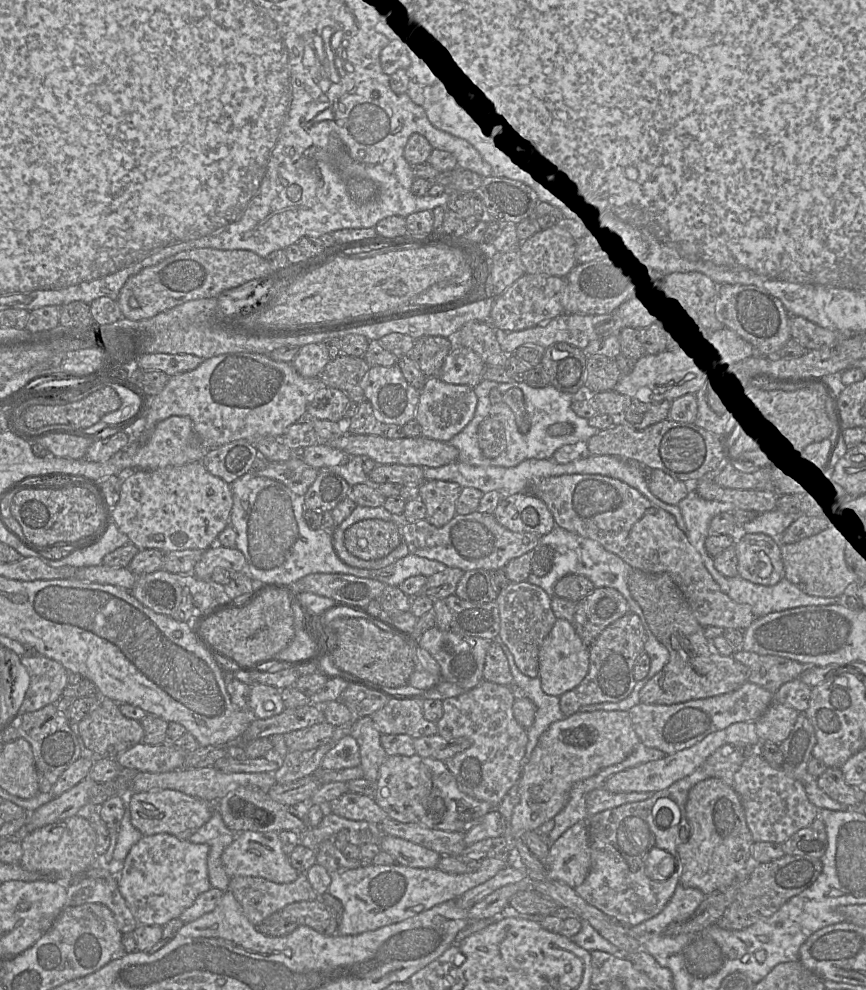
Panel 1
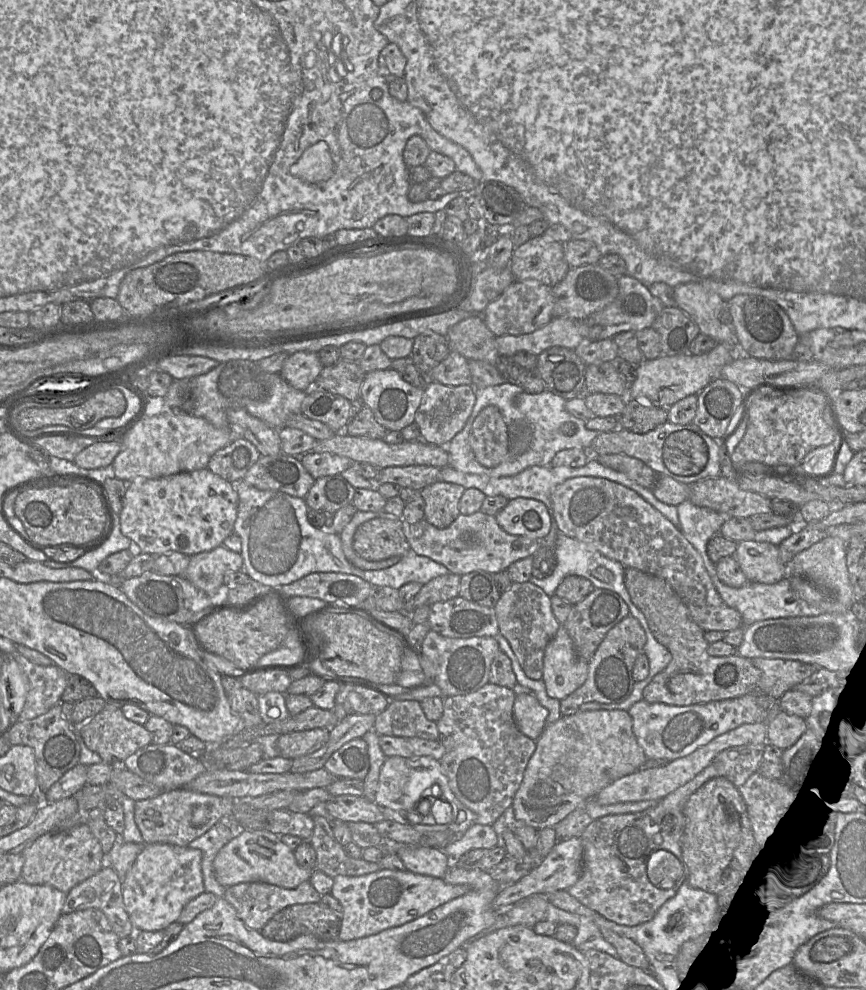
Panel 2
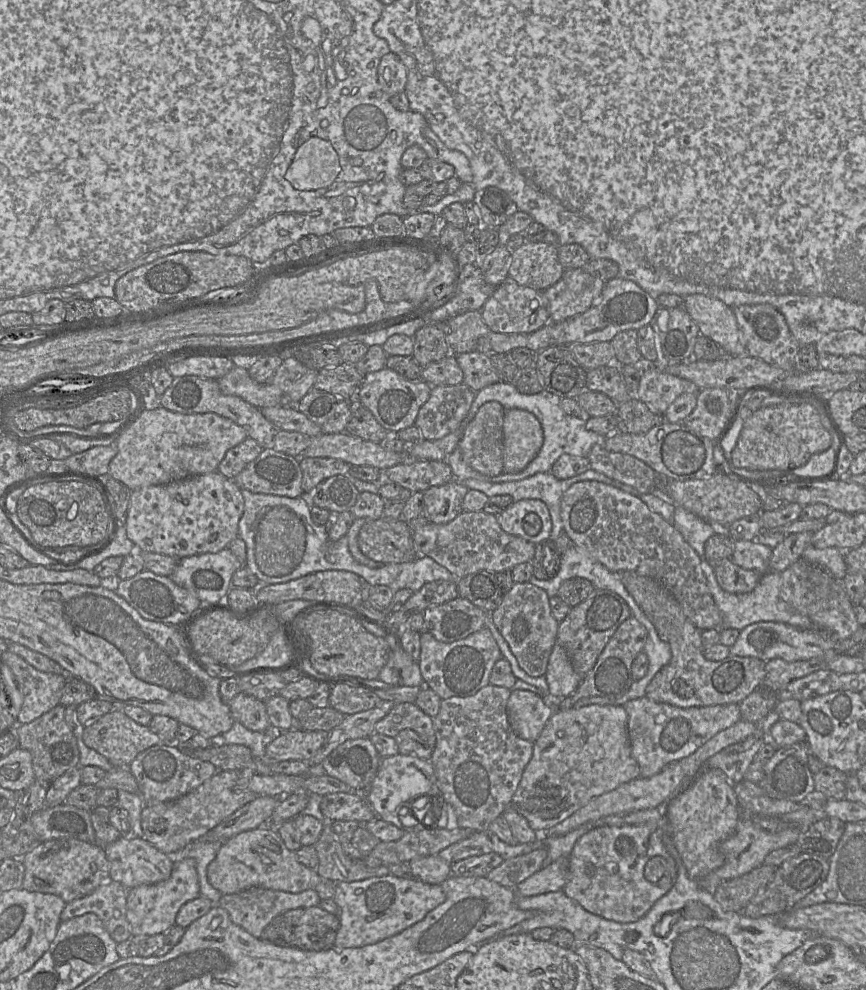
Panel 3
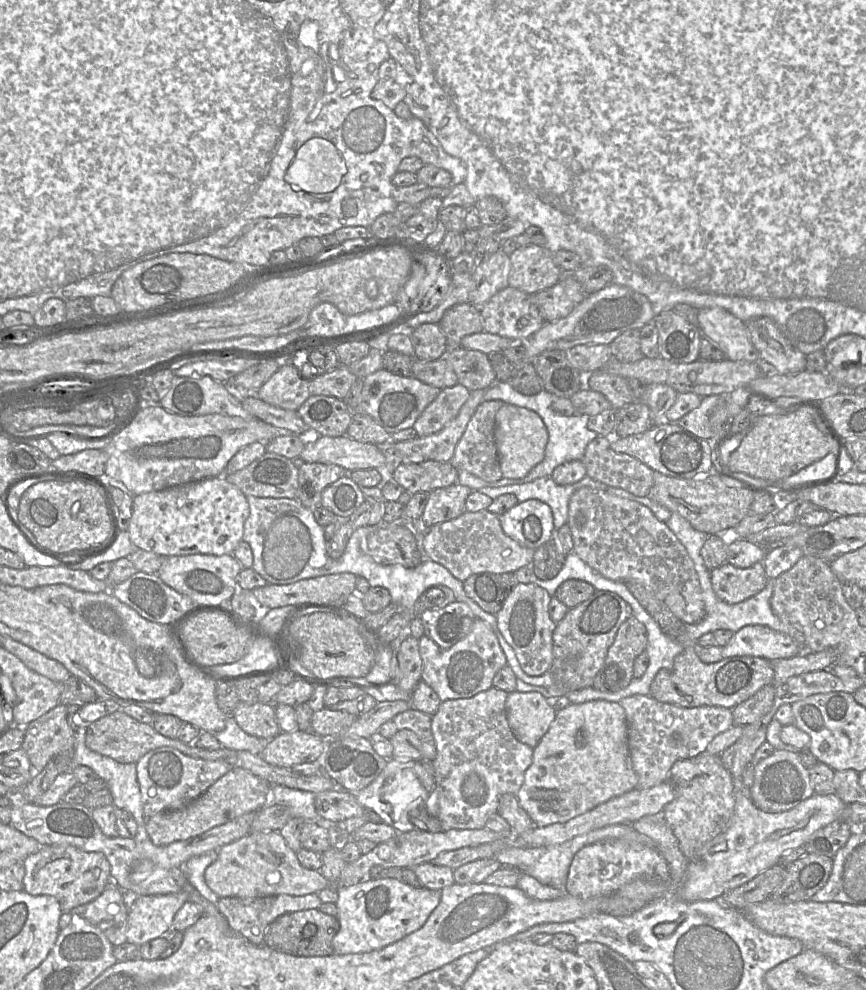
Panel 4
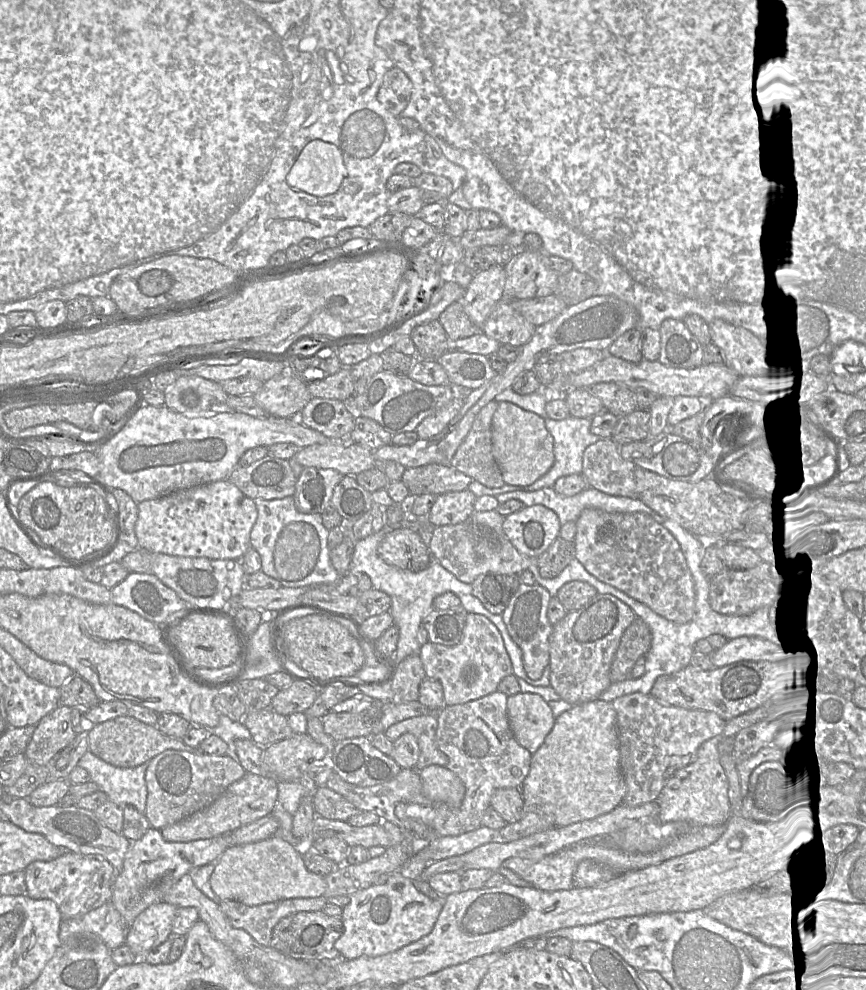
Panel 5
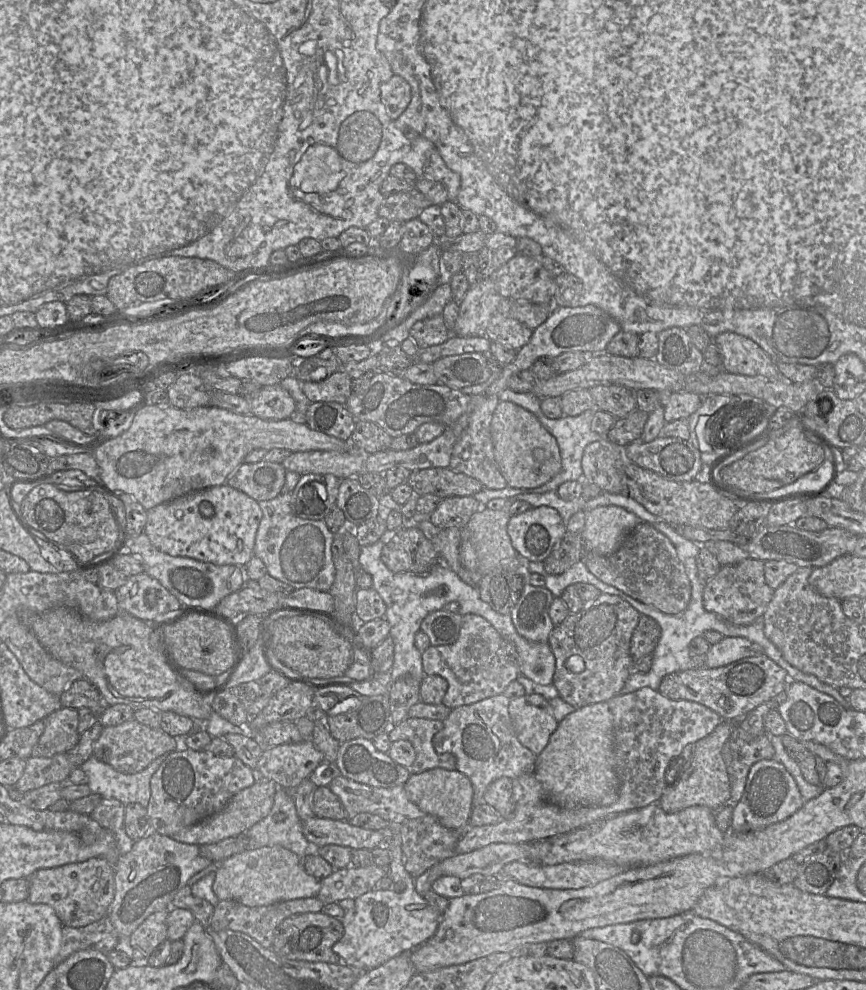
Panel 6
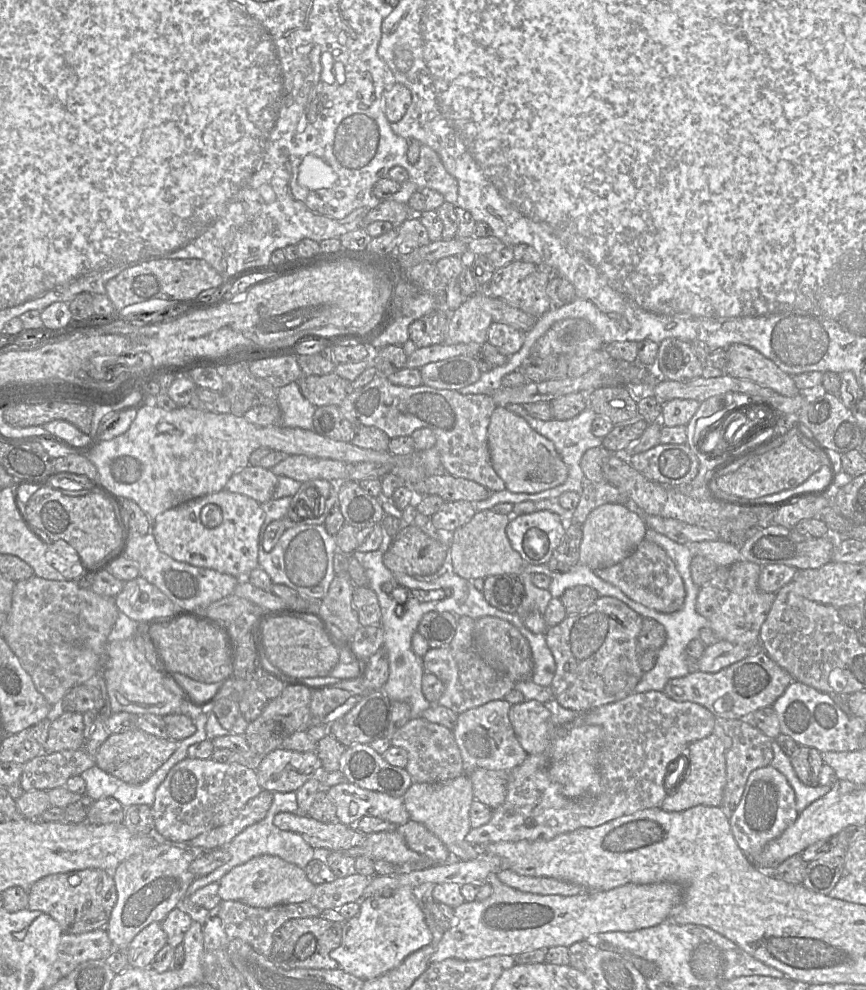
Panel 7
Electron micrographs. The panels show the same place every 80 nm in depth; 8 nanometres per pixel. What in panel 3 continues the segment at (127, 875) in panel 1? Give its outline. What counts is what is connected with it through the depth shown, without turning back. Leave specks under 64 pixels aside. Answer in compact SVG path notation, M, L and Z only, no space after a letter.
M178 858L167 880L127 890L126 916L132 933L131 938L165 934L176 925L176 916L181 907L200 896L196 862L192 858Z

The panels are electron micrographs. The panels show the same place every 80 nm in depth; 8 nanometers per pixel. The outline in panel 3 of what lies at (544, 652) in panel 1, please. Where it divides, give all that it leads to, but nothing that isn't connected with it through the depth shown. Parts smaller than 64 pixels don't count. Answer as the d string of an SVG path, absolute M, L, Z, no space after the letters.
M557 643L550 654L545 678L549 693L558 698L572 694L583 680L583 677L574 670L564 648Z

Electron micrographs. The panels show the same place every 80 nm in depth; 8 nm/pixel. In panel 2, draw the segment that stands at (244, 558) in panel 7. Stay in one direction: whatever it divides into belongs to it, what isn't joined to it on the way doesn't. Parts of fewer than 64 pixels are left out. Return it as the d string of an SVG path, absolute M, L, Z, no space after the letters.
M208 468L154 479L136 477L127 482L123 508L119 514L120 529L124 536L139 546L142 553L162 555L178 552L193 556L223 545L224 540L234 532L238 501L235 485Z

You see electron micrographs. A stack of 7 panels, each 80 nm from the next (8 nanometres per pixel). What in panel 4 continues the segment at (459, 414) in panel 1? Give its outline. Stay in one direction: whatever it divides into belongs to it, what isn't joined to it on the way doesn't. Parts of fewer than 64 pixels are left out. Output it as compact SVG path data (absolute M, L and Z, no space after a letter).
M459 383L442 389L437 398L425 408L415 422L413 428L418 437L441 431L457 416L469 395L470 391Z

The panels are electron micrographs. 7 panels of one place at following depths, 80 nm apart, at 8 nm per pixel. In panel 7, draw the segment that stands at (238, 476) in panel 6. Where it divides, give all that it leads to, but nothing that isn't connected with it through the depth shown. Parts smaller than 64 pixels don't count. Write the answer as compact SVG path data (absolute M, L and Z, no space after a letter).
M248 465L228 480L225 489L251 497L262 504L273 498L277 482L278 476L271 469Z

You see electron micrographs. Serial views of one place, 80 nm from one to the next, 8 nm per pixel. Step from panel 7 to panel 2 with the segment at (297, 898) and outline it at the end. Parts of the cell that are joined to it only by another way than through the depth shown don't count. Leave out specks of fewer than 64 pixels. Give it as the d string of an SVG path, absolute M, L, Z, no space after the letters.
M237 830L216 855L213 869L216 880L226 888L240 883L263 882L294 889L302 882L309 881L313 871L300 867L294 851L282 842L279 835L266 830Z

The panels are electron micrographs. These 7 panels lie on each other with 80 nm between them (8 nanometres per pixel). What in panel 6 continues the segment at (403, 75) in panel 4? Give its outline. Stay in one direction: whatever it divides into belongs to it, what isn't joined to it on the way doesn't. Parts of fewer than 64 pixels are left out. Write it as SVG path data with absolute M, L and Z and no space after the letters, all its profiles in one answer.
M394 74L381 85L381 101L389 118L395 121L411 101L410 84L403 77Z

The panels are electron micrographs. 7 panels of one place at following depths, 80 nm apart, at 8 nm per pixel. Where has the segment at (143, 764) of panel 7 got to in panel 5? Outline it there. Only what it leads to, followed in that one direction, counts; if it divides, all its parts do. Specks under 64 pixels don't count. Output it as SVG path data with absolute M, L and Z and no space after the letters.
M120 716L90 727L88 730L88 750L105 761L119 768L134 768L148 763L165 750L194 751L182 740L169 737L156 726L147 725L131 716Z

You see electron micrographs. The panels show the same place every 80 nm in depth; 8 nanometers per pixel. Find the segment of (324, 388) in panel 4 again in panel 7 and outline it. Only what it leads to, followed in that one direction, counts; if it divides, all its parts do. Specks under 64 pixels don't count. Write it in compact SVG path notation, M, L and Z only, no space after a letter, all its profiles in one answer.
M335 372L317 376L302 376L298 380L302 395L315 407L340 406L352 391L351 383Z

